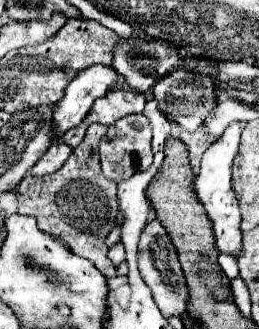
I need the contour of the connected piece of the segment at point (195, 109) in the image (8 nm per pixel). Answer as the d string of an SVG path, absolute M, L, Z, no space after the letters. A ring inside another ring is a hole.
M176 69L170 75L166 75L164 79L160 79L154 85L154 99L158 101L160 111L176 121L178 125L182 125L186 131L196 131L196 127L200 127L208 113L216 107L216 89L214 89L214 79L212 77L200 77L194 73L188 73L184 69Z

